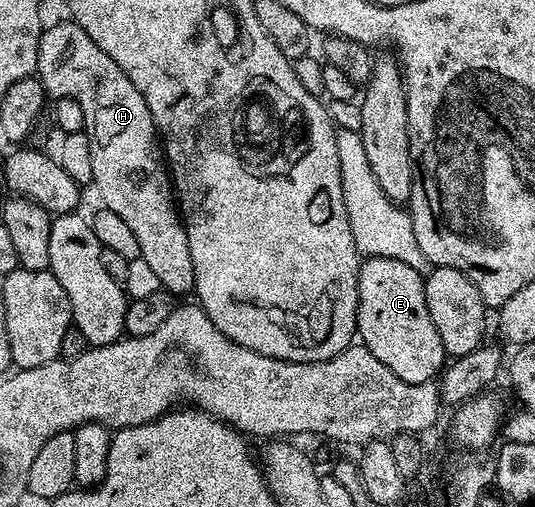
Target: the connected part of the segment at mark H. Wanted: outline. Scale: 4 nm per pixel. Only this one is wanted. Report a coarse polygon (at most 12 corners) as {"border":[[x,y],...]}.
{"border":[[76,21],[38,81],[83,107],[97,188],[169,294],[194,268],[150,107]]}

